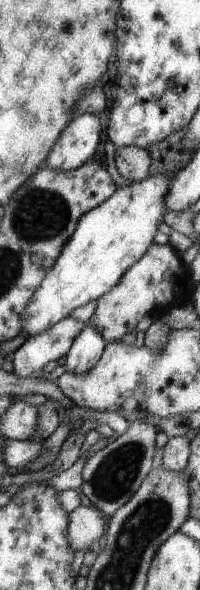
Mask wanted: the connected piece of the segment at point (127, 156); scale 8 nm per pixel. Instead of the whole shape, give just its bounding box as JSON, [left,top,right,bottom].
[116,146,152,182]

